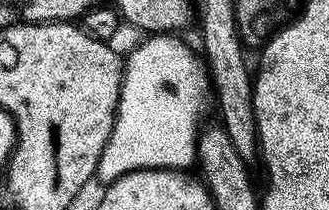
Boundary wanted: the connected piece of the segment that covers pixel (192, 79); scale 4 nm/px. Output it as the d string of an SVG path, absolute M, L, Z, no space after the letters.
M150 34L135 46L130 52L130 57L127 55L124 60L122 70L122 88L118 91L118 112L114 115L114 129L108 138L108 142L104 146L104 150L98 159L98 170L96 176L103 181L107 186L114 183L115 180L121 178L129 172L139 172L142 168L168 168L171 170L186 170L189 169L189 164L193 165L196 160L196 141L198 138L200 123L198 124L198 115L201 114L201 104L206 100L206 92L208 96L208 76L200 67L200 60L190 53L190 48L184 41L178 40L174 34Z

